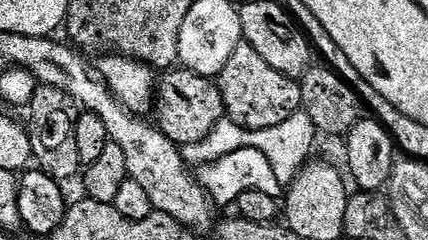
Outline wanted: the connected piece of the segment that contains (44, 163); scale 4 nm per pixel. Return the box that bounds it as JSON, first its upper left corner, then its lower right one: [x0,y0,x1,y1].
[29,84,81,182]

